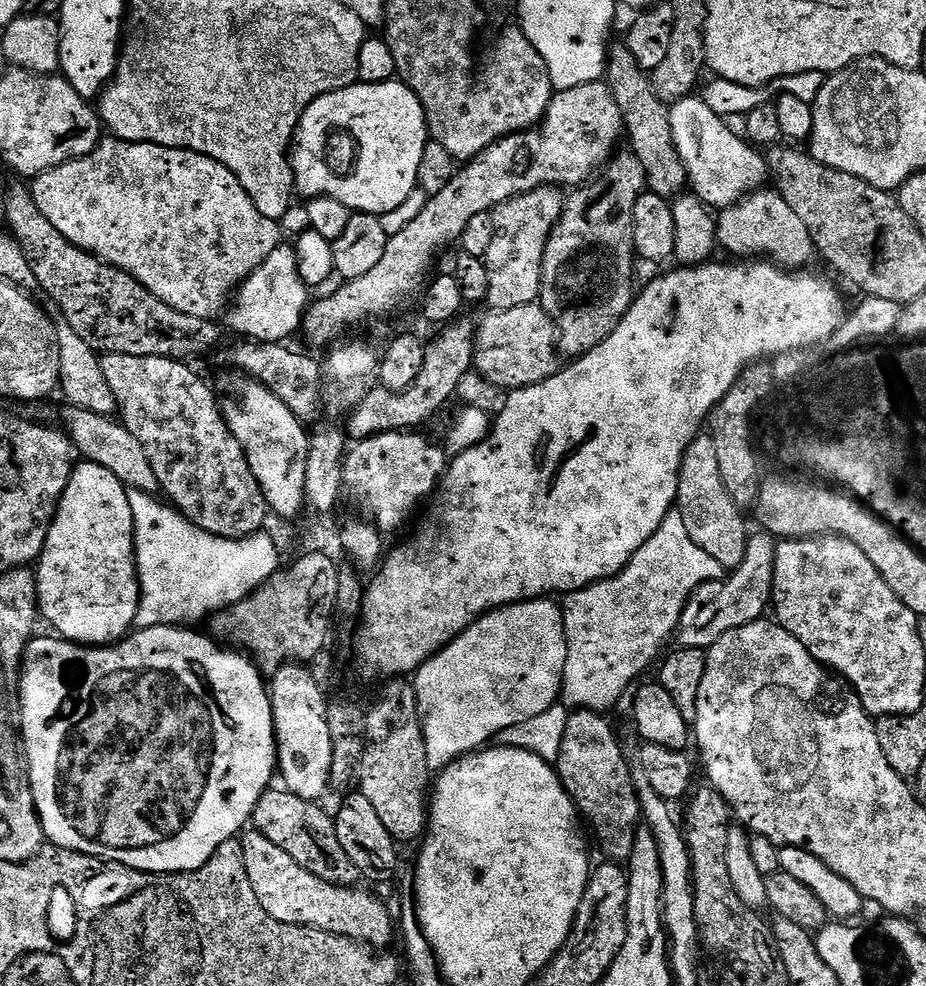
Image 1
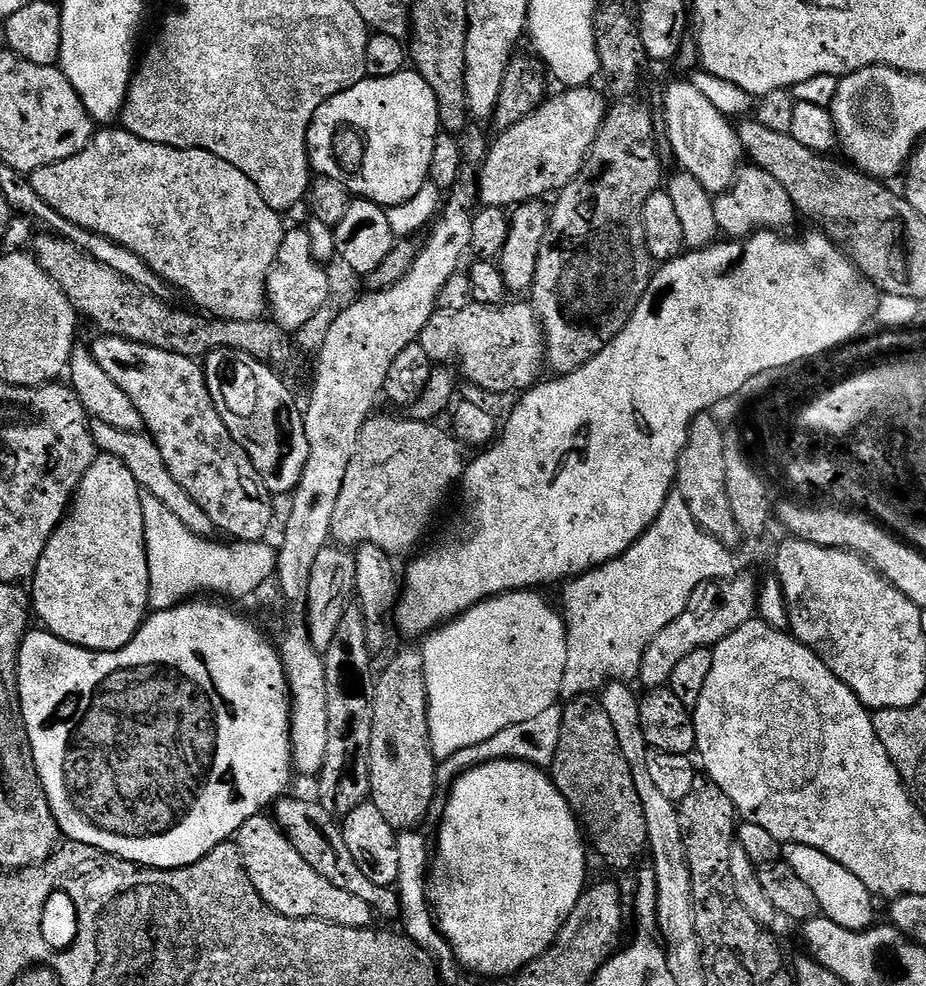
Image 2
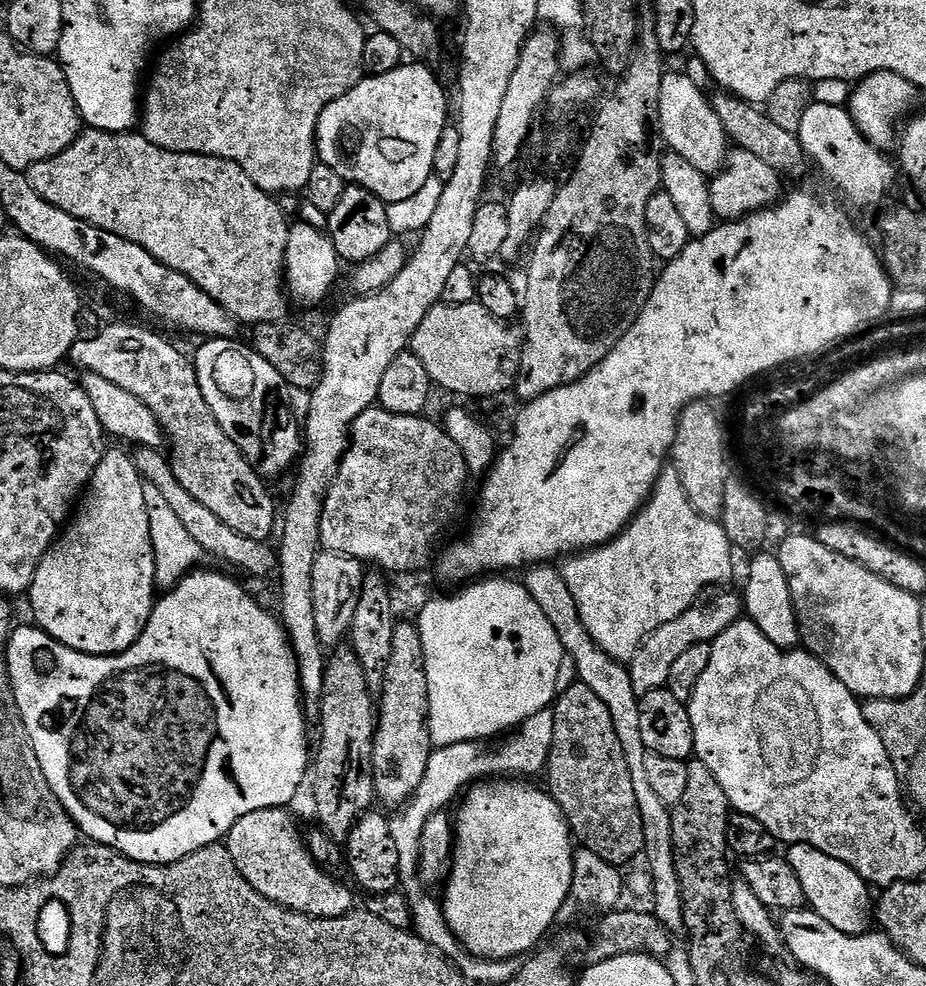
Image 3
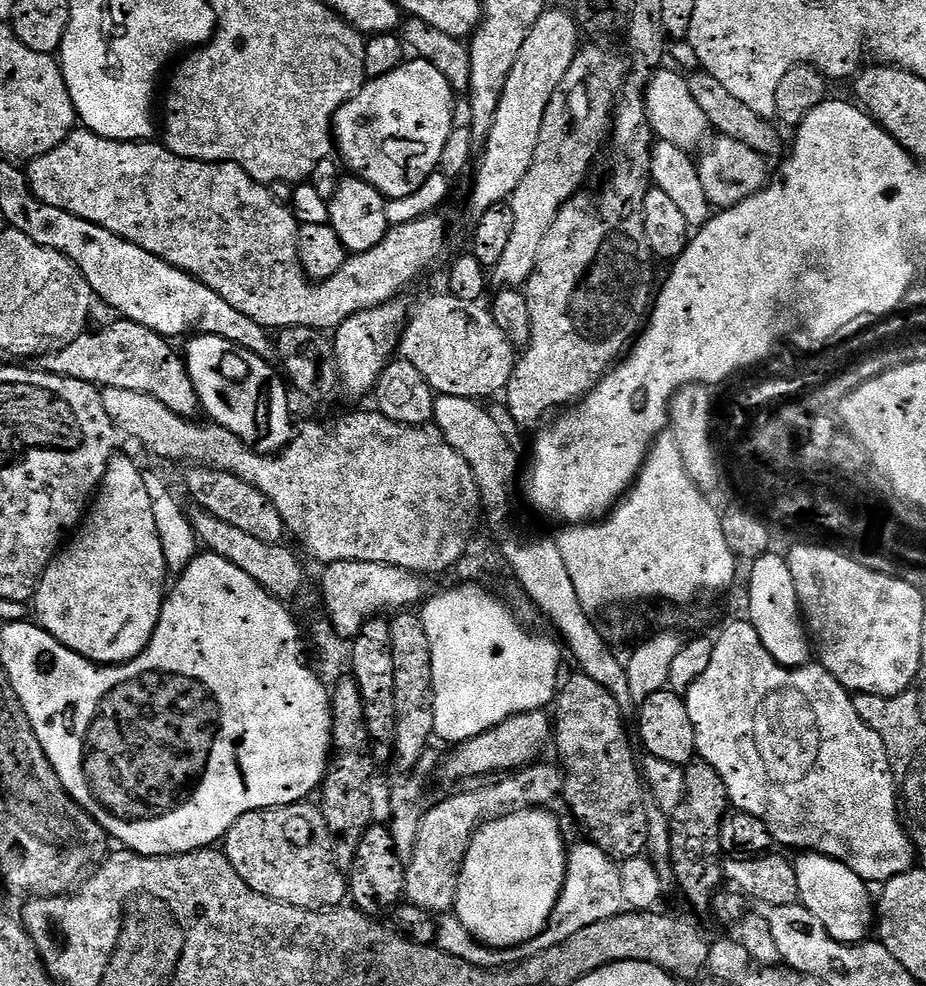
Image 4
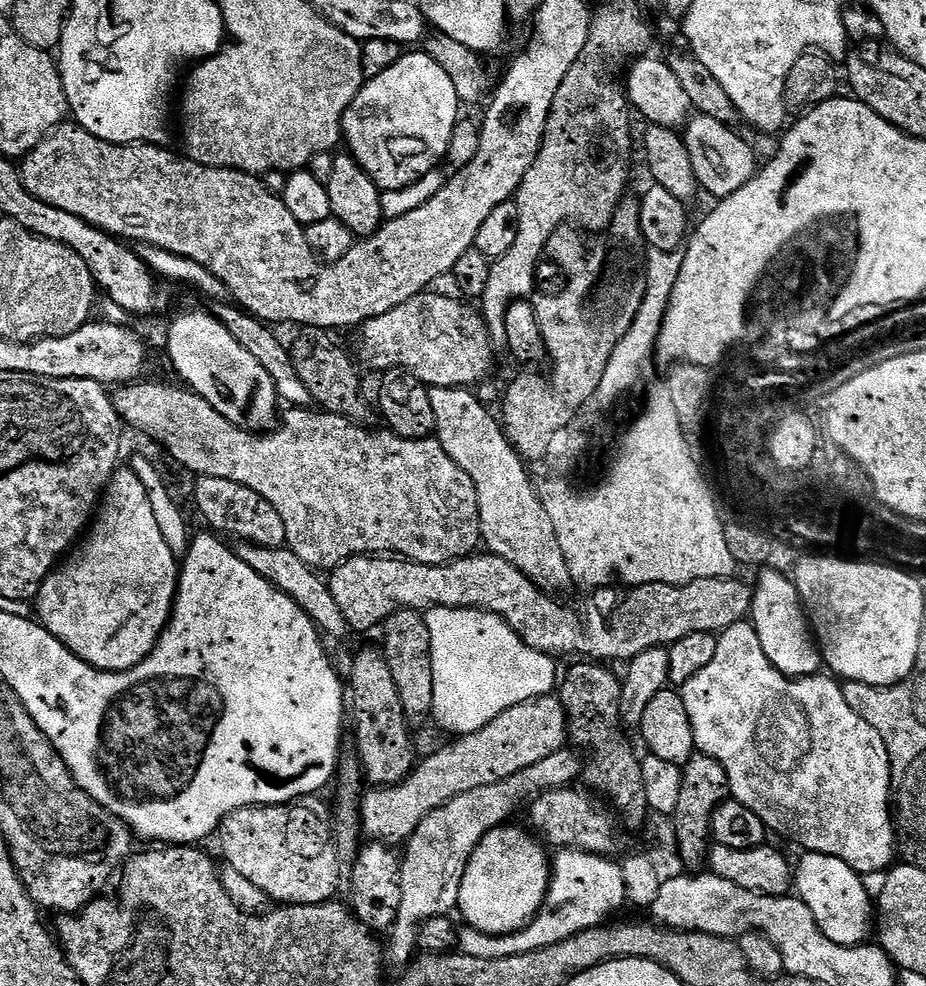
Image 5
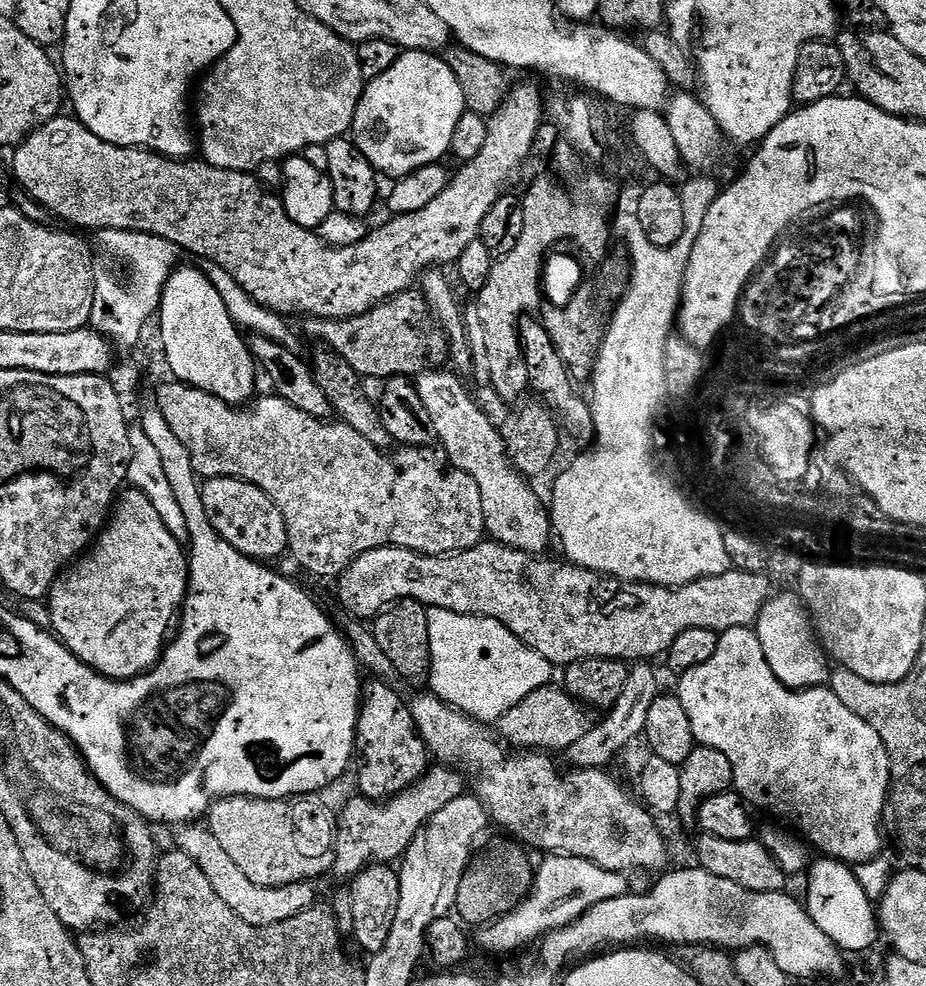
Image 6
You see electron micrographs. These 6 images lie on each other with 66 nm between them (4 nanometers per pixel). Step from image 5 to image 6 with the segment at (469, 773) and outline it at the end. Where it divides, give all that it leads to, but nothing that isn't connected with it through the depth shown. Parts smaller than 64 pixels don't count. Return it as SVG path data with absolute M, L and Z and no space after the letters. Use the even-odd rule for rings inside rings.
M550 683L534 690L534 694L526 694L526 698L518 702L518 706L506 710L506 714L502 714L498 721L498 732L500 728L499 735L513 749L562 754L593 728L594 719L592 720L591 715L593 716L593 713L569 692L564 691L563 687ZM437 763L429 767L418 783L407 788L405 792L390 797L389 800L368 800L365 796L353 795L353 800L345 802L340 816L338 812L338 823L335 825L335 860L331 871L345 878L351 878L372 864L395 865L403 857L410 842L414 842L416 835L423 830L428 820L434 818L434 814L438 814L438 810L443 810L449 802L454 802L454 798L465 795L465 792L465 777L447 764Z

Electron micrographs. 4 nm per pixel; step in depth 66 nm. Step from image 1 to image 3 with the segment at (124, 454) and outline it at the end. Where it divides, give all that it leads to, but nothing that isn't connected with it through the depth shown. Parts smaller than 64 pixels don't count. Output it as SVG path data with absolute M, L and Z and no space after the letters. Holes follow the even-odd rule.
M137 447L134 452L136 468L140 471L140 477L143 478L145 484L153 484L158 486L158 490L162 490L162 498L166 498L170 510L174 510L178 522L186 526L190 538L198 542L201 553L208 555L209 552L214 559L225 560L229 564L227 565L229 569L241 568L252 576L268 576L271 572L273 575L278 568L277 549L273 545L271 548L271 543L246 538L246 534L238 534L238 530L226 526L222 518L217 518L208 507L202 506L202 502L198 502L198 498L194 498L194 494L187 492L182 487L182 482L178 482L178 478L174 478L171 459L165 453L163 456L162 453L160 448Z

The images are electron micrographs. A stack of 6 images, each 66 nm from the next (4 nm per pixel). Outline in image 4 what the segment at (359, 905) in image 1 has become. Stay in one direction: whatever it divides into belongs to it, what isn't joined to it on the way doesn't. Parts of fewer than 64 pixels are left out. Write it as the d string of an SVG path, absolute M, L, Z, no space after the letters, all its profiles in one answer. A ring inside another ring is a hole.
M315 803L287 804L242 814L224 837L222 851L240 877L271 900L323 912L325 908L341 907L349 899L346 876L335 865L326 822Z

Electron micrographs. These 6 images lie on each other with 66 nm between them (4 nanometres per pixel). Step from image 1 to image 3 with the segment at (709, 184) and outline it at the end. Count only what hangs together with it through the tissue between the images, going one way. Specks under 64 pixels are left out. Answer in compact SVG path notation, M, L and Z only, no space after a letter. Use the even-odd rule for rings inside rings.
M669 71L664 77L660 87L660 115L658 117L658 132L664 135L664 140L669 145L671 151L682 154L686 162L690 162L697 170L702 170L706 174L715 174L724 167L725 160L728 159L730 151L730 139L724 132L722 122L719 121L718 114L712 108L711 99L696 86L684 74L683 71Z

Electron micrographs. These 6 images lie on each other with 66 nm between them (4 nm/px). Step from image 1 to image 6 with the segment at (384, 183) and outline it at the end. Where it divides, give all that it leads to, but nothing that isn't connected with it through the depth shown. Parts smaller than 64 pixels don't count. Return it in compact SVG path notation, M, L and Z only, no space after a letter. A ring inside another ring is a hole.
M404 50L386 74L378 74L378 78L365 83L350 136L377 174L401 178L419 168L440 164L443 156L449 155L454 126L458 126L458 118L462 118L465 111L462 86L458 86L458 78L454 70L450 70L447 59L432 50Z

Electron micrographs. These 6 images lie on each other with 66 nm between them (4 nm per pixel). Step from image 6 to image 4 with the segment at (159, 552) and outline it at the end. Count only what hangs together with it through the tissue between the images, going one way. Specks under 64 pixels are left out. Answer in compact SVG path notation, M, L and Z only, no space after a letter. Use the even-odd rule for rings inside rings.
M117 454L108 463L104 480L96 489L82 526L76 529L40 575L34 597L35 623L82 658L102 665L125 664L142 652L158 626L168 576L170 580L170 569L166 556L162 554L158 522L154 522L154 506L150 502L150 493L146 491L144 472L130 457Z

